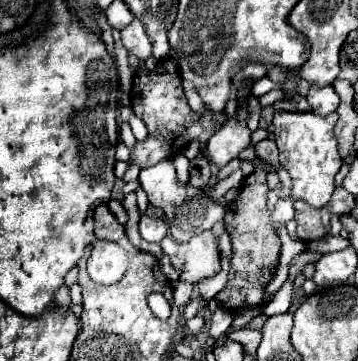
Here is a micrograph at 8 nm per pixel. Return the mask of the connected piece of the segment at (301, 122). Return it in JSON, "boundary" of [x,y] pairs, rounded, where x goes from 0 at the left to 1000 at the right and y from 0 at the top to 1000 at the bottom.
{"boundary":[[[874,307],[863,313],[768,313],[763,324],[763,374],[768,396],[779,407],[779,446],[807,474],[818,496],[813,518],[813,551],[779,551],[757,584],[757,634],[774,645],[779,623],[802,623],[821,604],[824,557],[852,557],[874,573],[902,573],[919,562],[925,535],[936,524],[930,501],[953,463],[953,429],[936,385],[936,341],[947,319],[925,313],[913,324],[897,324]]]}

